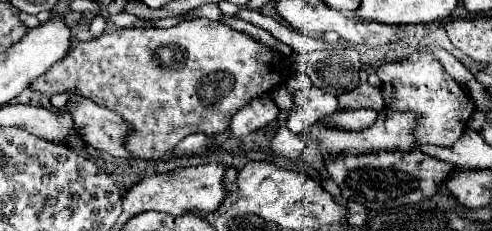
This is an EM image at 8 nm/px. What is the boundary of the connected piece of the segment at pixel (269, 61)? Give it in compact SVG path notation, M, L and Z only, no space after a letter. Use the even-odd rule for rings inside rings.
M199 17L169 29L129 27L121 29L121 33L103 33L99 39L75 41L61 61L31 83L31 89L47 97L71 91L71 97L81 95L101 107L113 109L135 129L127 137L127 149L131 149L137 157L149 159L163 157L191 133L203 131L209 137L223 133L229 127L231 117L243 105L269 93L269 89L277 89L291 73L291 65L287 63L285 67L285 59L279 53L261 45L253 37L231 29L229 25Z

